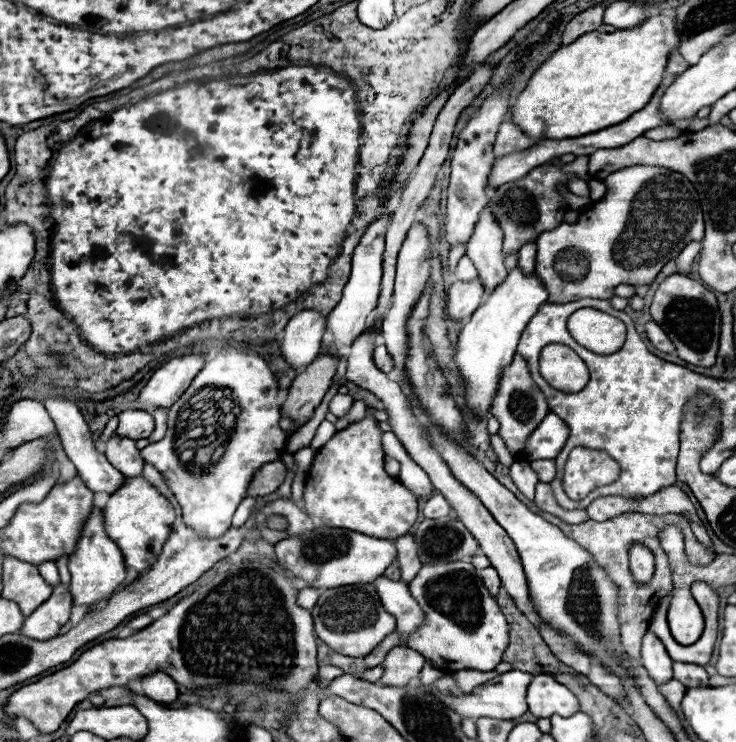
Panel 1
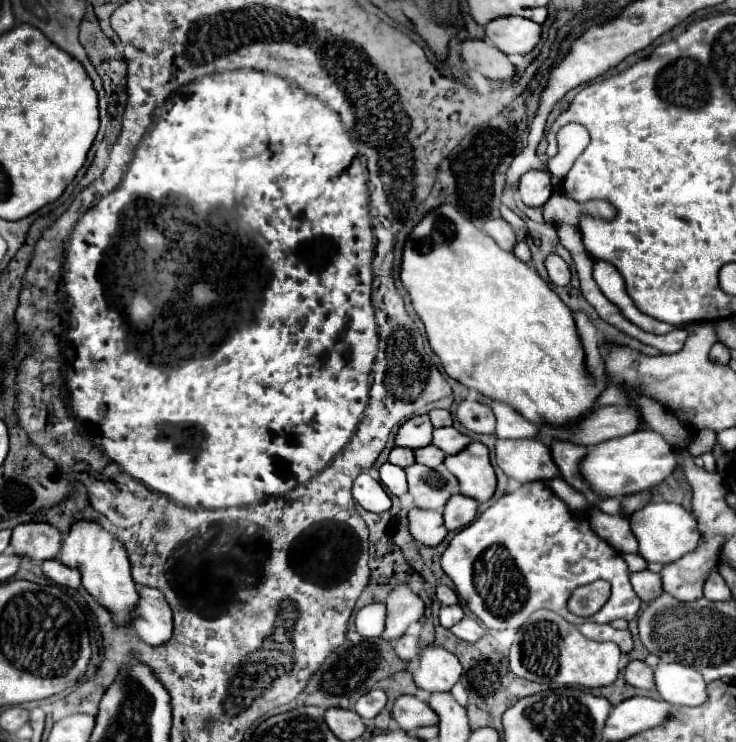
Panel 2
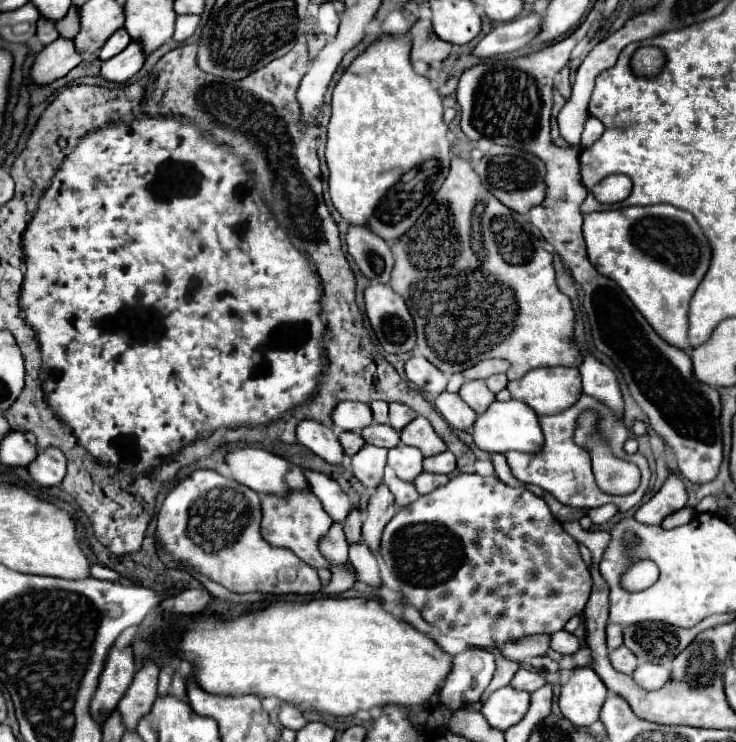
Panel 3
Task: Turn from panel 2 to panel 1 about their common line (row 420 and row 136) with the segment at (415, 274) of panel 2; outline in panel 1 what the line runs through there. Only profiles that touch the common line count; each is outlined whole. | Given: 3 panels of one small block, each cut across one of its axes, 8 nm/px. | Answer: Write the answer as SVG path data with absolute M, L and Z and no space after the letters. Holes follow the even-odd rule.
M648 16L642 24L616 32L588 32L574 40L572 44L556 50L532 76L528 86L516 100L512 108L512 120L528 134L532 140L540 138L572 138L578 134L590 134L592 130L602 130L604 126L614 126L616 122L624 122L628 114L646 106L652 94L658 90L662 76L666 72L668 56L680 48L676 18L672 16Z

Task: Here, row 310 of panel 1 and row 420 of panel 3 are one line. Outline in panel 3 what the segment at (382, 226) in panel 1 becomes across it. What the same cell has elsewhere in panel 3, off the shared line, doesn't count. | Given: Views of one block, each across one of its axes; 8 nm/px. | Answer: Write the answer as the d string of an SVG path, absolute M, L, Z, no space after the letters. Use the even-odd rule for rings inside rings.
M340 402L332 412L332 424L336 430L360 432L372 424L372 410L362 402Z

